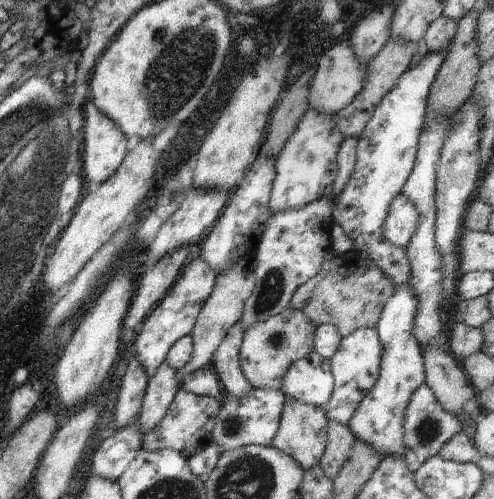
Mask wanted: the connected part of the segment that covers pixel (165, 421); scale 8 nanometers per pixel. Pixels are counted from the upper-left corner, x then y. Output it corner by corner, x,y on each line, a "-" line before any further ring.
179,389
167,409
167,415
147,435
142,437
141,447
148,452
156,452
163,449
175,450
183,455
185,459
201,453
203,449
207,449
209,445
213,444
211,431
213,431
219,407
221,407
221,402
214,398
196,395

